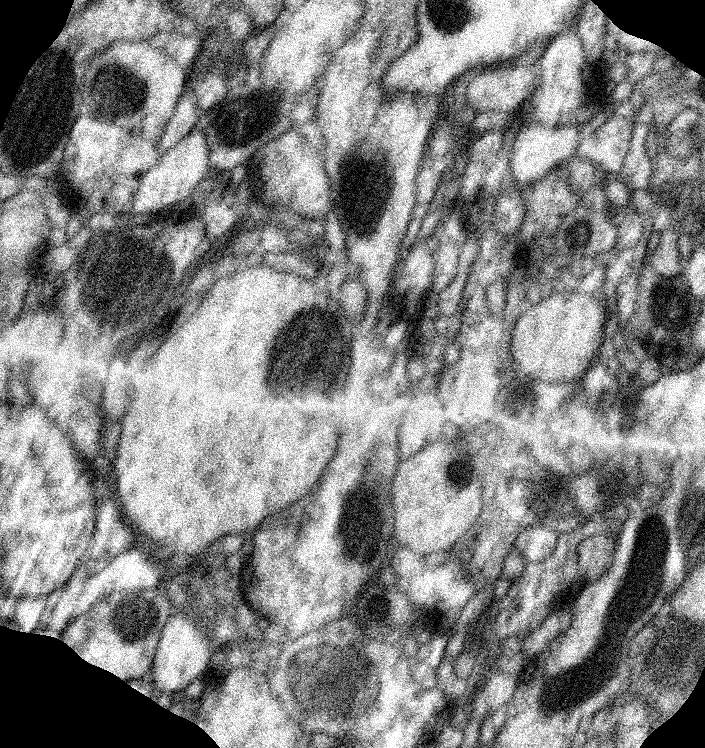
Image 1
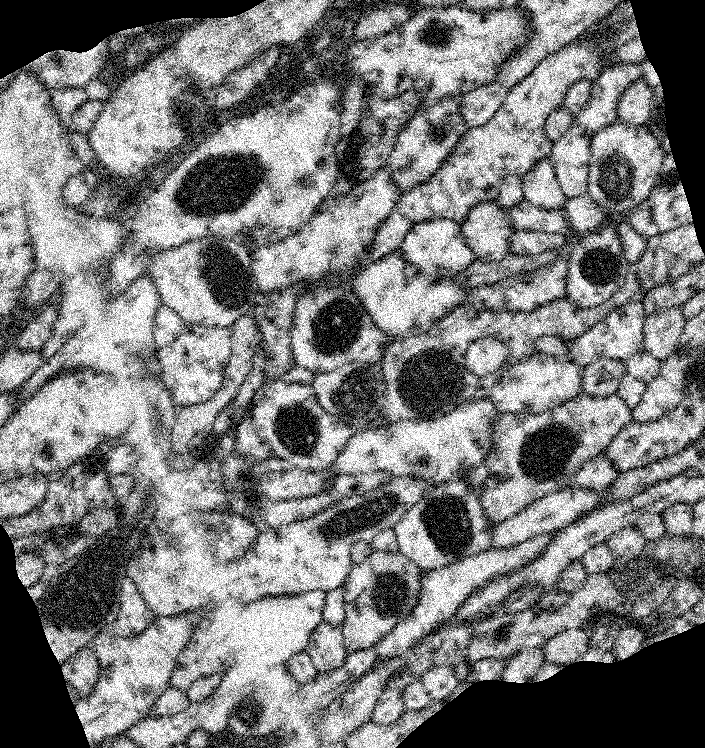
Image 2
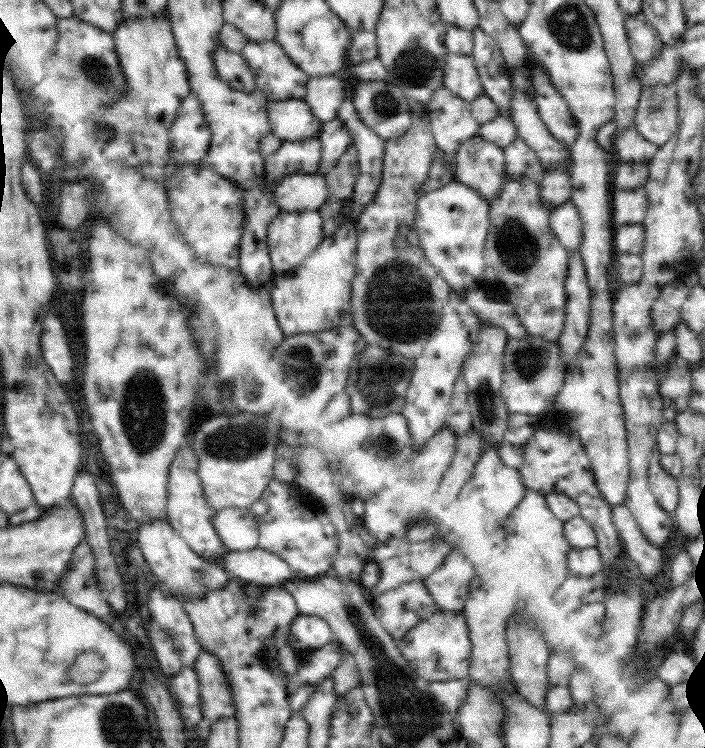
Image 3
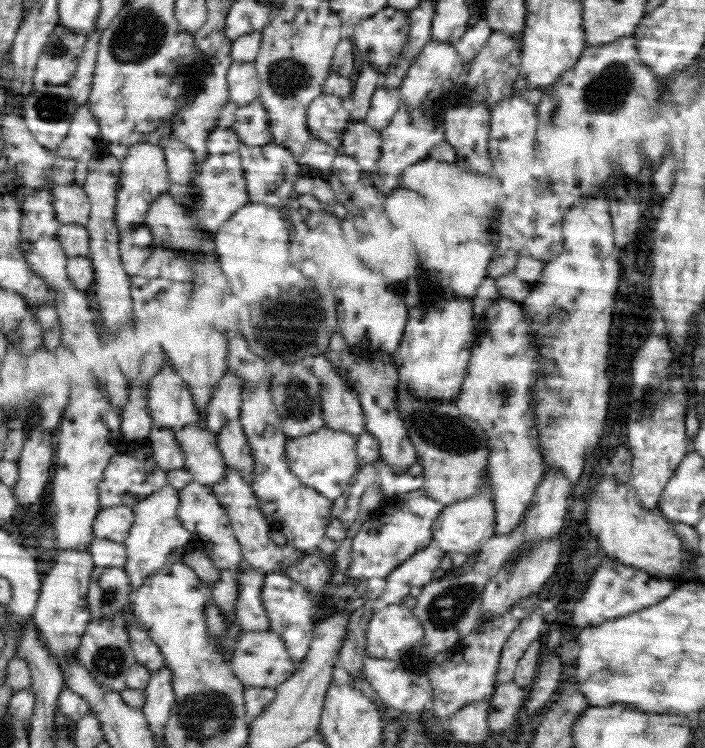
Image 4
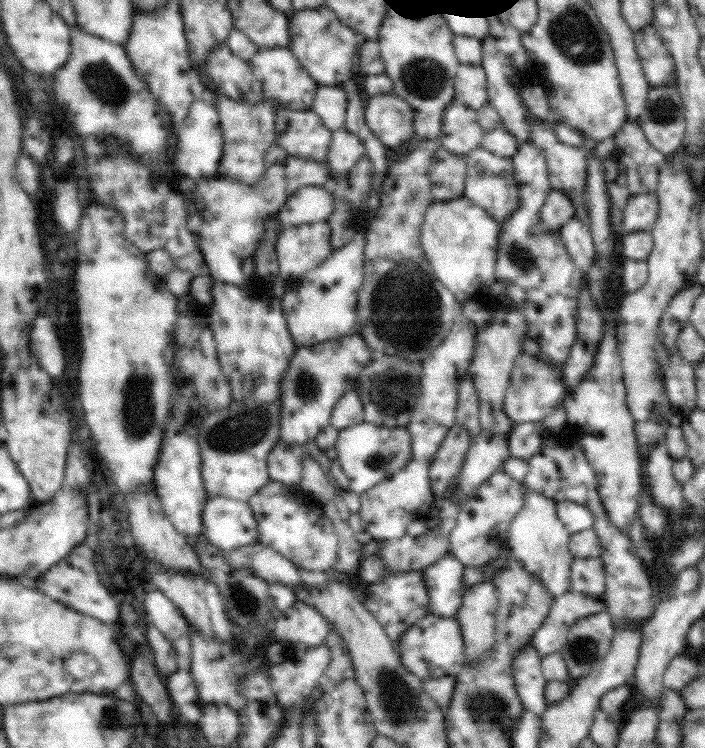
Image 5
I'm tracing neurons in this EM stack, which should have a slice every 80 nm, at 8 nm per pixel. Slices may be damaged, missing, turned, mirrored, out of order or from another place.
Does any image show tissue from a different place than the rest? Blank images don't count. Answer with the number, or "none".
1

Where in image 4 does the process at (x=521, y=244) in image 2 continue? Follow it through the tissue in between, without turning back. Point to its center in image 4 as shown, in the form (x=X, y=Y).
(x=362, y=146)

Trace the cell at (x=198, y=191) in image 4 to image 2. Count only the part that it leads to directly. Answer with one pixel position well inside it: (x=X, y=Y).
(x=601, y=380)

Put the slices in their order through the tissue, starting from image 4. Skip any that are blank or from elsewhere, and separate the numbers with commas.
4, 5, 3, 2

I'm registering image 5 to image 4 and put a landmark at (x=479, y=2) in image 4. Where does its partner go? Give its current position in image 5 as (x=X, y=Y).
(x=236, y=6)

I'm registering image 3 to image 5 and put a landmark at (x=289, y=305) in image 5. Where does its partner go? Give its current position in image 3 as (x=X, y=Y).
(x=282, y=298)

